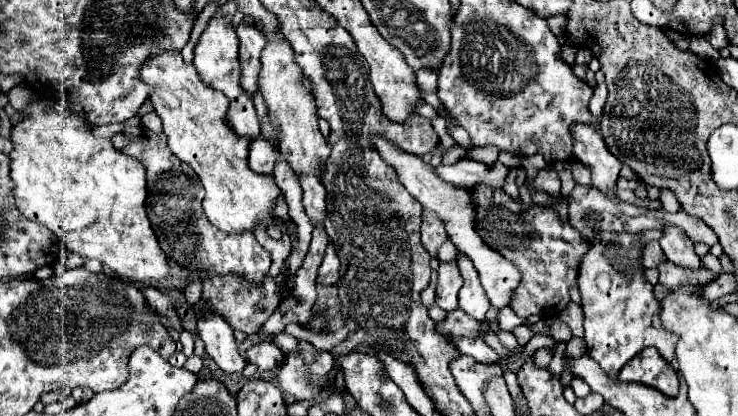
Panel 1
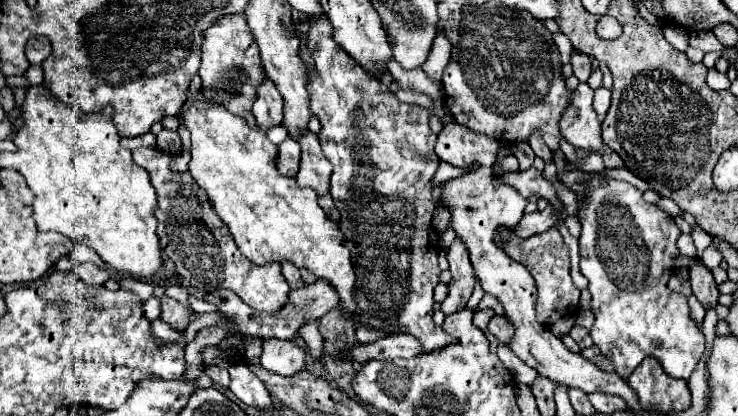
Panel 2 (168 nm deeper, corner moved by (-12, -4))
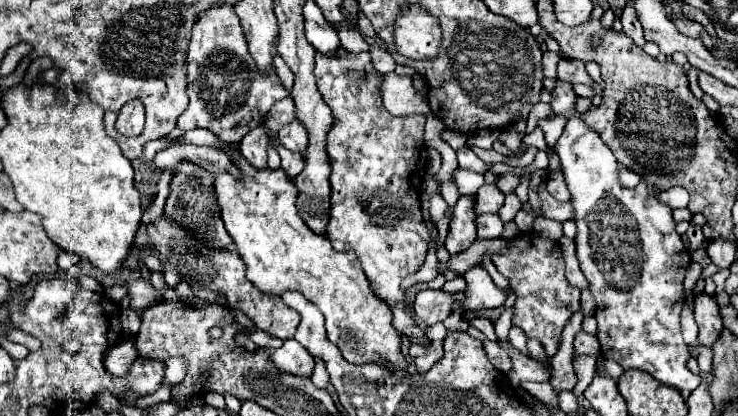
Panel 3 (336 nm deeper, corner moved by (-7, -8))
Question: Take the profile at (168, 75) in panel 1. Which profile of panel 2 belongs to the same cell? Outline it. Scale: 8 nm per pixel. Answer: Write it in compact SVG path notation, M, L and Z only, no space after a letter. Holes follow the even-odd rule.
M190 93L188 101L182 107L182 113L184 113L184 123L192 133L190 175L206 191L218 217L228 225L240 253L246 259L250 259L254 265L266 265L266 263L282 265L290 261L298 269L308 269L316 279L326 279L340 297L342 317L352 319L354 329L358 329L360 321L356 321L356 315L360 313L360 309L354 301L356 275L350 261L350 251L344 245L346 237L340 231L338 223L330 221L324 209L318 205L316 191L310 187L298 187L294 177L284 177L278 173L276 169L278 147L268 141L266 133L260 133L260 129L250 129L242 117L236 117L226 109L220 109L218 105L204 101L202 93L198 95Z

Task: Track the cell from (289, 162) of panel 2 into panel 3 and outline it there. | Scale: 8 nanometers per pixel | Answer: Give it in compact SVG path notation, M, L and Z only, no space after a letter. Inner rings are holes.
M277 145L277 153L281 155L281 169L289 175L289 177L297 177L303 171L305 159L299 153L293 153L289 149L283 149L283 145Z

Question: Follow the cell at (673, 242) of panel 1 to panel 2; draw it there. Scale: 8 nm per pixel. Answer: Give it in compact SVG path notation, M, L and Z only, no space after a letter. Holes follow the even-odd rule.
M694 263L690 267L690 285L694 291L694 297L704 305L704 309L714 309L718 305L718 285L710 273L710 269L706 269L702 263Z

